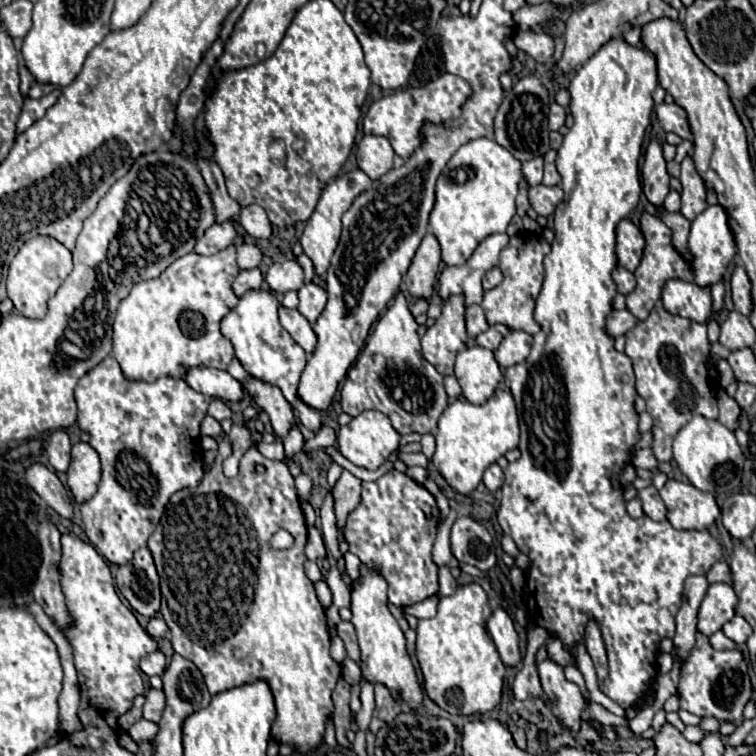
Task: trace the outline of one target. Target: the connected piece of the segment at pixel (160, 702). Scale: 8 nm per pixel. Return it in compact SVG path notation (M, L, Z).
M150 688L146 692L146 704L144 704L144 718L150 720L150 722L158 722L160 720L160 714L166 706L164 702L164 692L162 690L156 690L156 688Z

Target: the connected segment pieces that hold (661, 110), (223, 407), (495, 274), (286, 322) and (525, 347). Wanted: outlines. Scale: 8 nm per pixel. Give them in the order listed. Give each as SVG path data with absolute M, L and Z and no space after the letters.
M662 102L662 104L656 104L654 110L656 110L658 124L660 124L666 132L674 132L674 134L678 134L678 136L684 138L684 140L692 140L692 132L690 132L688 120L686 120L686 112L684 112L680 106Z
M212 400L210 402L210 408L208 408L208 414L210 416L214 416L216 420L224 420L224 418L230 418L232 416L232 410L228 408L228 404L226 402L222 402L222 400Z
M492 268L492 270L488 270L488 272L484 274L484 278L482 278L482 286L484 286L484 290L490 290L490 288L498 286L500 282L502 282L502 272L500 272L500 268Z
M280 308L280 324L290 332L290 336L296 340L298 346L304 348L306 354L312 354L316 348L316 334L312 330L312 324L300 316L298 310Z
M510 330L510 334L500 342L498 350L494 352L496 362L502 368L524 362L526 356L530 354L530 346L532 346L532 336L530 334L520 332L520 330Z

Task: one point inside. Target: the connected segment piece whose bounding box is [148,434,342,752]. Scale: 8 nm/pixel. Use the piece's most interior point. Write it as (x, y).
(240, 610)

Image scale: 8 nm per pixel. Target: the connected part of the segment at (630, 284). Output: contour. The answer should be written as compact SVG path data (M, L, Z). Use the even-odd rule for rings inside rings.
M616 266L616 268L614 268L612 278L614 278L614 282L616 282L616 286L618 286L618 292L620 292L620 294L630 294L630 292L634 290L634 286L636 286L634 274L632 274L632 272L628 272L628 270L626 270L626 268L622 268L622 266Z

